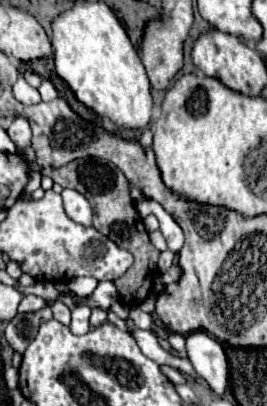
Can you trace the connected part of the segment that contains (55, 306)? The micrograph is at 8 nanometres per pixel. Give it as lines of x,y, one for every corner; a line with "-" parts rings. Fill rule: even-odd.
60,299
52,303
52,313
54,313
54,319
58,319
60,323
64,323
64,325
70,323
70,311
68,311
68,305
64,305

